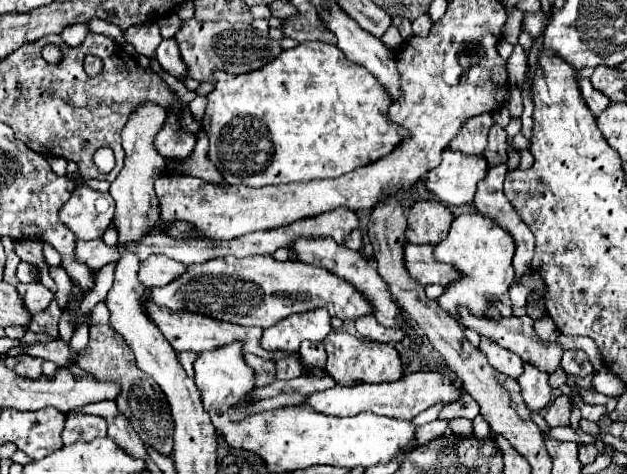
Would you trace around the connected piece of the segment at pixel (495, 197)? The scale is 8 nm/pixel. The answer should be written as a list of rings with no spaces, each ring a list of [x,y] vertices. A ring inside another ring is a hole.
[[[500,163],[496,167],[488,169],[486,179],[480,183],[476,197],[474,197],[474,207],[476,211],[494,217],[508,233],[516,239],[516,255],[514,255],[514,269],[516,269],[516,281],[530,269],[532,255],[534,255],[534,235],[526,227],[526,223],[518,217],[514,207],[508,203],[506,195],[502,193],[502,183],[508,173],[508,165]]]

